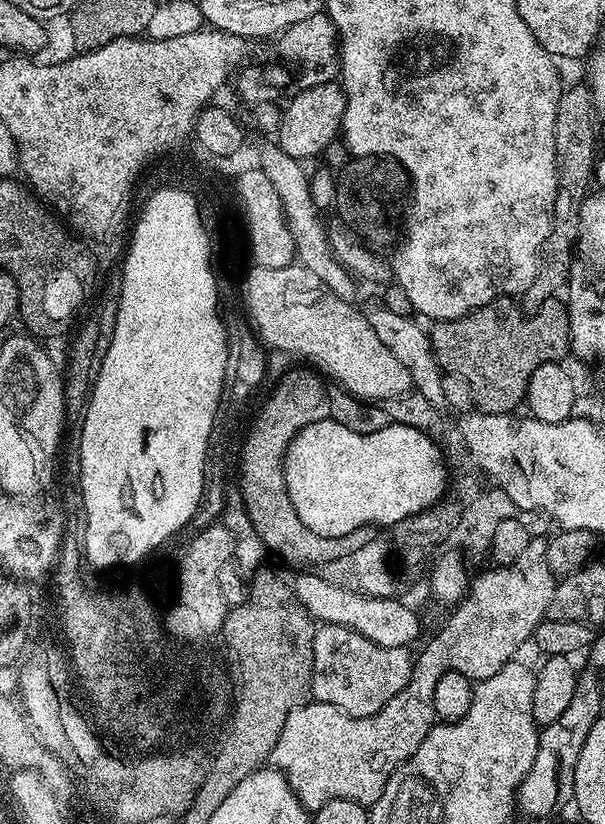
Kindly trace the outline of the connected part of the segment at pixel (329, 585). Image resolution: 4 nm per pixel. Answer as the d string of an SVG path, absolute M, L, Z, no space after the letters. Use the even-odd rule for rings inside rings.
M307 573L300 580L300 590L297 589L296 596L300 603L309 612L309 615L319 623L342 625L344 628L352 629L362 634L368 641L387 648L405 648L420 634L419 617L405 608L403 599L399 597L386 597L384 600L363 599L359 597L354 589L331 582L327 577L316 576L320 574ZM340 596L340 620L332 616L332 600Z

